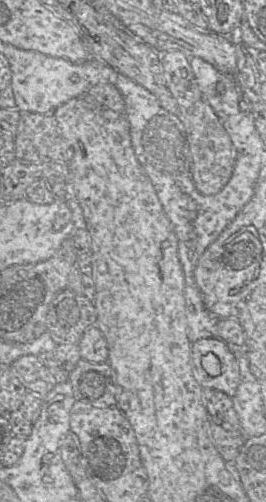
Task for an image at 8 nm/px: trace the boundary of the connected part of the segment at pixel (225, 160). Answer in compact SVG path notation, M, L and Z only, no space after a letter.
M199 100L188 109L180 109L177 115L183 122L192 157L192 174L197 189L204 195L220 192L230 180L236 158L236 150L220 119L205 101Z

